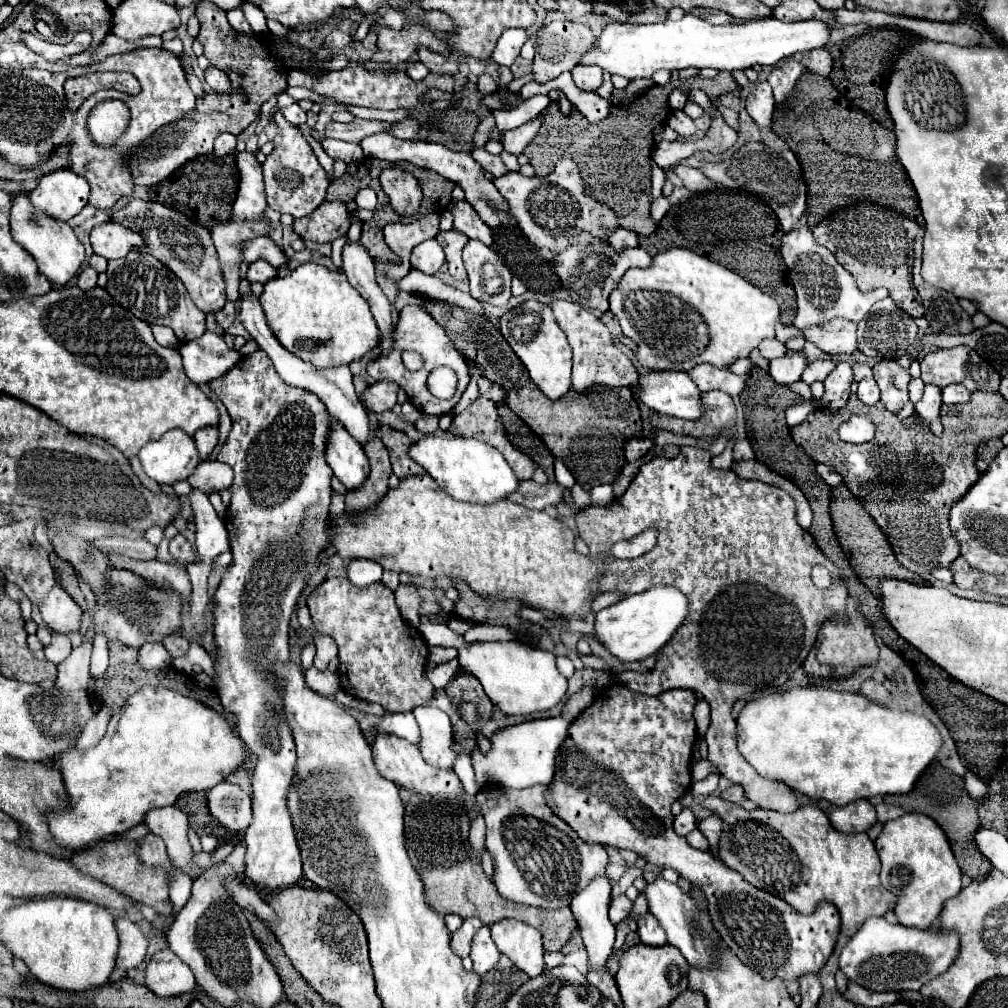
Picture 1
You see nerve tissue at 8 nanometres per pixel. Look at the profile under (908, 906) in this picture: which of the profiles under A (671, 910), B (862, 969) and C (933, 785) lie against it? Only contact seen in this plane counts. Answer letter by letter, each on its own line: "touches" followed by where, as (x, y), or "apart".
A: apart
B: touches (913, 927)
C: touches (942, 830)

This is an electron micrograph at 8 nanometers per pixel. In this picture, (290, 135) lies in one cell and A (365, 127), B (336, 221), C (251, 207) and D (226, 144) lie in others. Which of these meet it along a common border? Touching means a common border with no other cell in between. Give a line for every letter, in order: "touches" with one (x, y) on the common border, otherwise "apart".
A: apart
B: touches (311, 212)
C: touches (264, 186)
D: apart

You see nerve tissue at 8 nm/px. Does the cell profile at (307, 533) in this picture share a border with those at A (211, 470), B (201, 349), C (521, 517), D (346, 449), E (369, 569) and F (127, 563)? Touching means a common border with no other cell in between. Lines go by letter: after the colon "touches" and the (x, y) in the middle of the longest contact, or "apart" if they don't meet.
A: touches (231, 469)
B: touches (225, 372)
C: touches (329, 533)
D: touches (326, 447)
E: apart
F: touches (213, 629)

